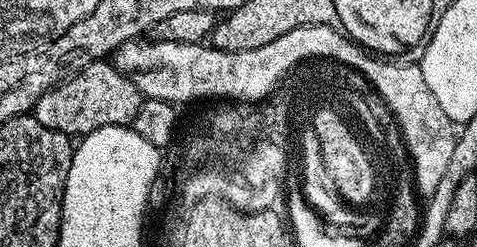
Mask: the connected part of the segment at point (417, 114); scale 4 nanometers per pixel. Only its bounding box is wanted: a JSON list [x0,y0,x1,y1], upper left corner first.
[353,51,457,197]

